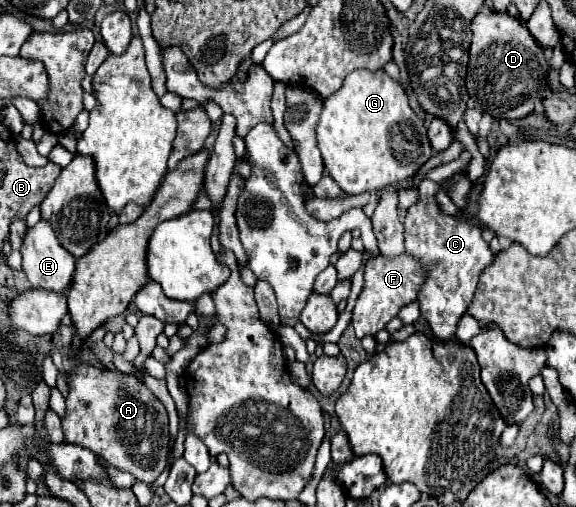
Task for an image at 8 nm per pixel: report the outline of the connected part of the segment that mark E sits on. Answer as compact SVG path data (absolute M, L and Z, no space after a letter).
M40 219L34 227L26 229L20 253L22 253L22 271L26 273L32 287L66 291L68 285L72 283L76 259L70 257L70 253L66 253L66 249L62 249L62 245L58 245L58 239L54 237L54 229L50 229L50 225L46 225L46 221Z

